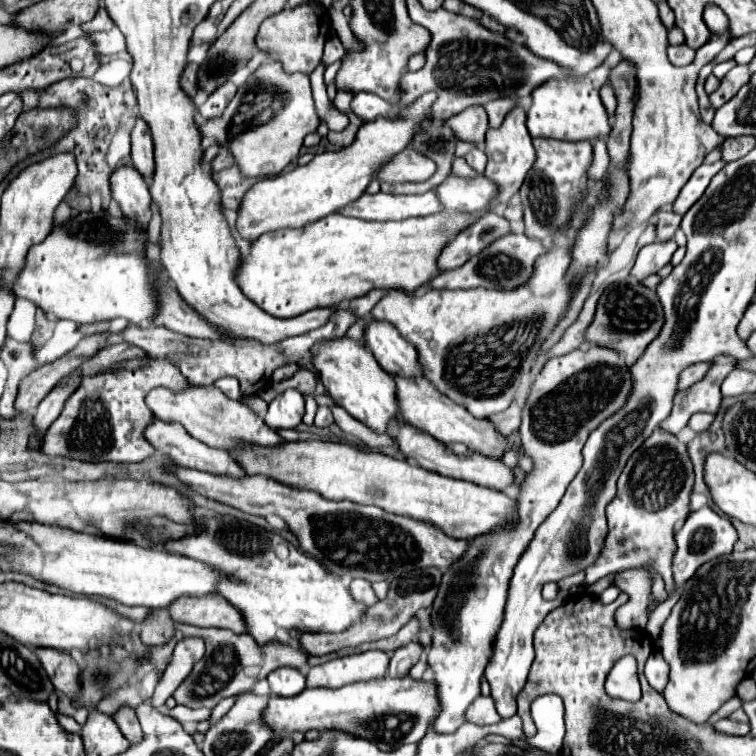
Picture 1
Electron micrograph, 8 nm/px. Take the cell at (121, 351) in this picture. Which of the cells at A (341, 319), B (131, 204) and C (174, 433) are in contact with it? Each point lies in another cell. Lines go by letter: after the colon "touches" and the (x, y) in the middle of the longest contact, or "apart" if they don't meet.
A: touches (135, 345)
B: apart
C: apart

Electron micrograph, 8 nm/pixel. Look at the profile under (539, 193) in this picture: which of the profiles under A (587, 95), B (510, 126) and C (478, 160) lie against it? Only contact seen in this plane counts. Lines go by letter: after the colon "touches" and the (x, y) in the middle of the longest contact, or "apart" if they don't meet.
A: touches (562, 139)
B: touches (531, 167)
C: apart

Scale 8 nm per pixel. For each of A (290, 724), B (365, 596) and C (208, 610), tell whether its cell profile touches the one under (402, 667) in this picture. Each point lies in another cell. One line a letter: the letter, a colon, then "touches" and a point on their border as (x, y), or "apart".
A: touches (397, 677)
B: apart
C: apart

